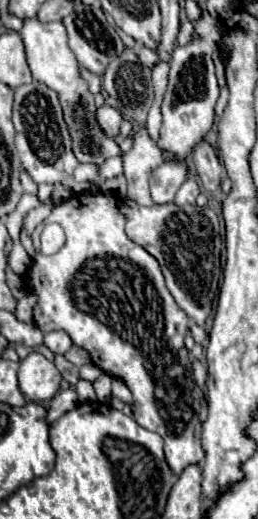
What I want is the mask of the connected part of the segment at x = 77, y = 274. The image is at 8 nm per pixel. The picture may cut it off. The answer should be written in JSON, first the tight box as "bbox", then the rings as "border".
{"bbox":[25,193,207,475],"border":[[[103,193],[73,195],[69,201],[57,205],[45,221],[59,223],[65,229],[67,241],[55,255],[43,255],[39,249],[39,233],[43,223],[31,233],[35,255],[25,275],[25,285],[37,295],[37,307],[33,307],[35,325],[43,333],[63,329],[77,347],[83,347],[91,355],[91,361],[99,365],[99,369],[123,379],[133,393],[135,421],[163,437],[167,463],[171,465],[173,473],[179,475],[187,465],[199,463],[205,455],[201,447],[201,421],[207,411],[207,401],[193,379],[189,351],[183,343],[185,335],[189,333],[187,313],[175,303],[173,295],[165,287],[157,259],[141,245],[127,239],[123,231],[125,221],[119,213],[119,201],[115,197]]]}

